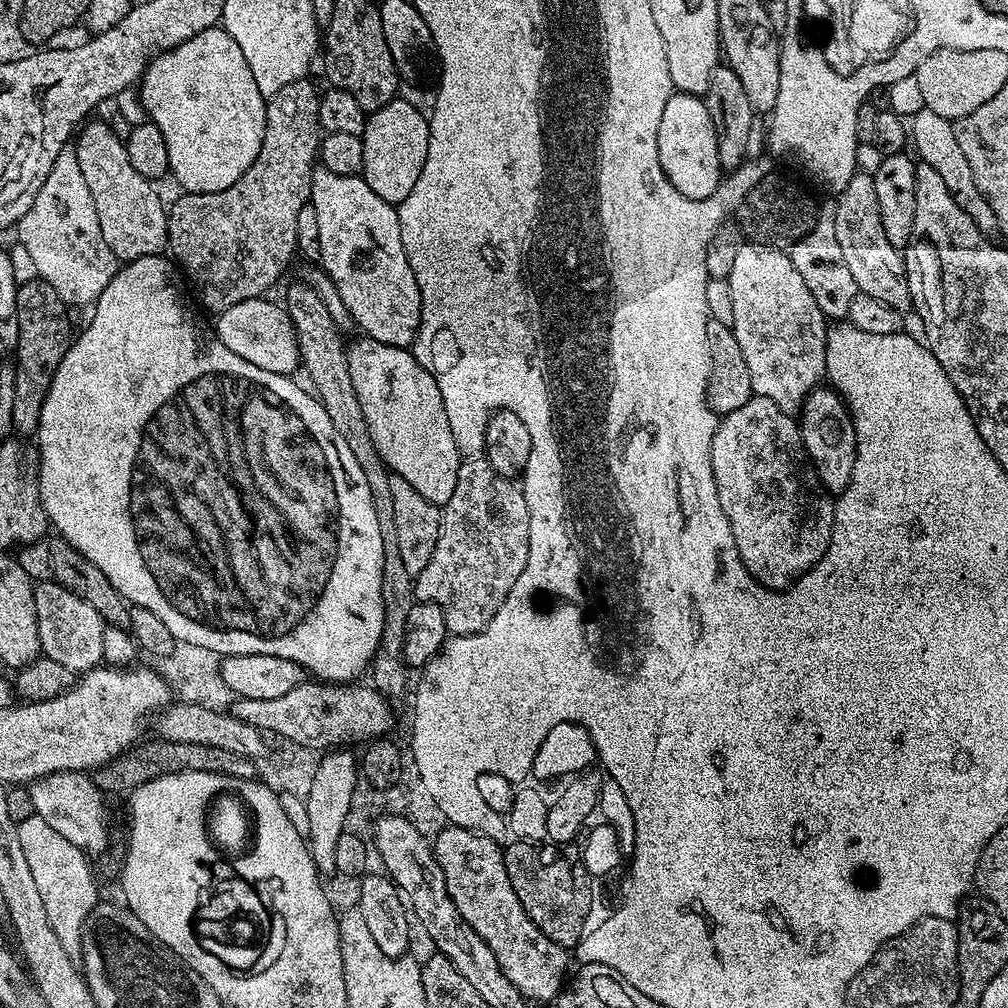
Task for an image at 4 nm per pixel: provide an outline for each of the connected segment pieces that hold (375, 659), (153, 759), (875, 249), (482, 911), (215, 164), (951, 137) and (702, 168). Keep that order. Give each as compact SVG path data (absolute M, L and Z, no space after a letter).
M297 282L285 290L288 299L286 311L292 319L296 331L296 341L300 347L300 363L303 371L308 371L307 383L321 406L330 414L330 422L334 422L334 430L342 434L348 447L347 455L351 463L366 474L366 482L370 485L370 498L374 498L374 514L378 514L378 530L382 533L382 638L378 642L378 650L372 655L370 673L371 687L383 696L395 698L404 691L409 691L408 675L410 669L404 663L404 643L408 637L408 619L414 603L414 578L406 574L406 565L398 551L398 537L394 535L394 500L390 498L389 472L380 461L380 455L374 450L374 442L370 438L370 430L366 426L366 418L362 414L362 406L354 394L354 384L350 382L346 340L339 336L338 326L334 318L330 318L330 310L326 310L326 302L309 284Z
M155 738L149 744L137 743L122 753L116 760L91 773L92 781L100 787L101 792L131 793L133 788L146 782L154 782L154 778L166 778L166 774L182 774L183 772L205 772L206 774L222 774L238 776L243 780L253 779L257 775L257 765L245 756L230 754L230 750L221 750L214 746L202 746L198 742L170 742L163 738Z
M857 171L846 182L846 190L835 197L836 221L834 234L838 234L838 246L846 257L846 266L858 282L861 292L886 302L886 306L895 308L904 314L909 311L912 296L908 293L908 278L904 275L904 257L901 249L890 246L886 230L882 230L882 214L878 214L878 198L874 194L874 182L866 173Z
M444 826L434 836L434 851L436 864L442 866L442 874L446 878L446 890L461 920L467 922L483 938L486 946L490 946L502 974L506 974L506 978L510 978L510 982L518 986L525 1000L555 1001L569 975L570 952L558 942L546 938L546 934L542 934L542 930L534 926L522 902L518 902L510 874L506 874L504 848L480 832Z
M223 27L202 30L202 34L194 34L194 38L155 56L144 69L138 91L148 120L162 130L171 179L184 192L217 192L226 186L234 186L234 182L250 170L250 162L258 158L266 130L266 97L254 83L254 74L250 74L250 66L246 66L238 42L234 42Z
M920 106L917 109L912 120L910 116L910 140L914 148L916 144L915 155L923 163L934 166L934 170L938 170L942 182L946 182L946 190L950 190L954 202L958 202L958 206L962 206L962 210L970 214L978 230L982 230L985 234L995 233L998 229L998 218L994 218L994 210L990 210L990 202L986 202L982 190L978 190L978 182L974 182L970 162L966 162L966 157L962 155L962 150L958 147L958 137L954 134L953 121L942 118L942 114L934 114L934 110L929 108Z
M673 91L662 109L662 122L658 122L658 162L662 162L662 170L678 194L686 194L695 200L711 200L717 195L722 175L718 134L710 110L701 97Z

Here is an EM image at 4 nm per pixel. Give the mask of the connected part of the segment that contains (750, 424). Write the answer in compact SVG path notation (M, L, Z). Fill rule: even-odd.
M753 394L746 402L746 406L738 406L738 410L723 413L722 419L716 425L710 462L714 466L714 486L718 486L718 502L722 502L722 510L730 522L730 530L734 534L734 542L738 546L746 570L750 570L752 577L767 588L783 590L788 585L796 583L801 576L805 576L819 562L822 554L826 554L834 530L834 514L836 513L833 497L818 478L816 467L812 465L812 459L806 454L799 423L789 413L778 410L778 406L770 402L770 398L762 398Z

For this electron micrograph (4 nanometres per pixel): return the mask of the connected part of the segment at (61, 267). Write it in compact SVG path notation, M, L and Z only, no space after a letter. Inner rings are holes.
M66 146L54 158L54 166L50 166L50 174L46 174L38 198L34 198L34 206L22 214L14 235L31 255L39 279L50 282L67 305L95 305L102 290L110 286L110 278L114 278L118 261L110 246L106 246L106 238L102 238L94 198L86 190L86 178L71 147Z

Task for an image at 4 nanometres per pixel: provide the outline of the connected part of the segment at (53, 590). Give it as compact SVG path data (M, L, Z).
M46 580L35 585L34 610L38 610L38 638L40 651L54 662L66 666L66 670L83 674L103 661L102 634L105 622L78 594L66 590L66 586Z

